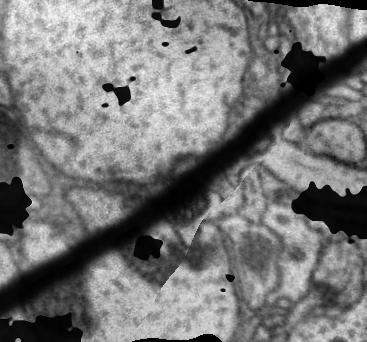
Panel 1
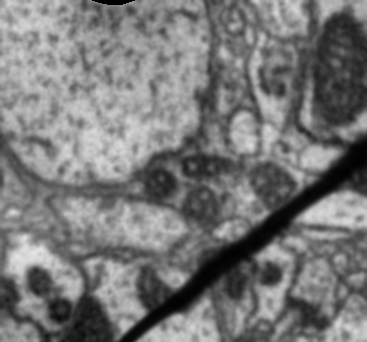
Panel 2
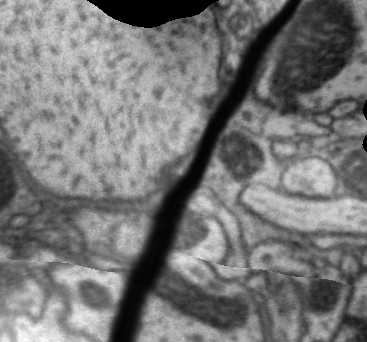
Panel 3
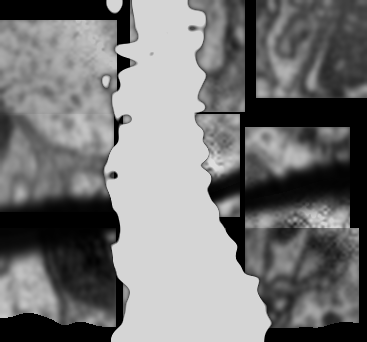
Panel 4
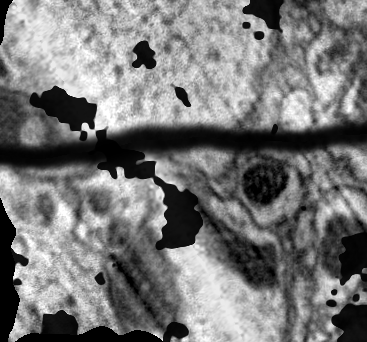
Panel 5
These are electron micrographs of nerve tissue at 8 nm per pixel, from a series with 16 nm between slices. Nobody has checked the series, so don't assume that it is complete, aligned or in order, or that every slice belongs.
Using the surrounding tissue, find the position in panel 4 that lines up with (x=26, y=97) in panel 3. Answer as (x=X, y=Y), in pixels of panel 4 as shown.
(x=30, y=75)

